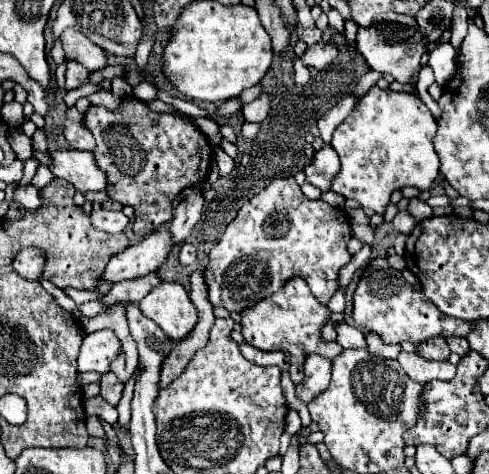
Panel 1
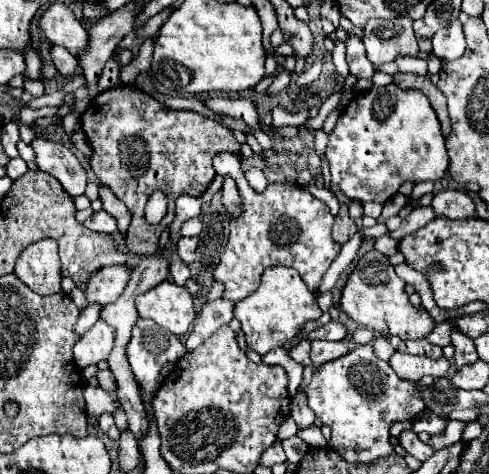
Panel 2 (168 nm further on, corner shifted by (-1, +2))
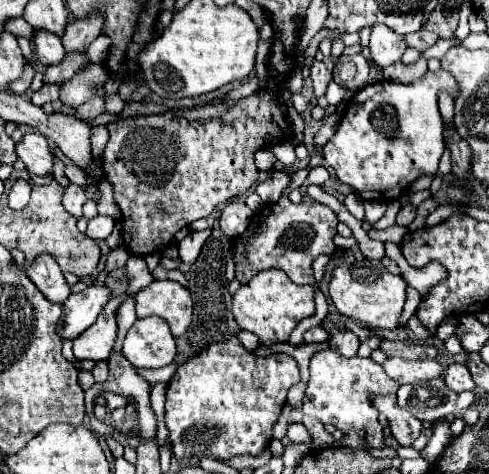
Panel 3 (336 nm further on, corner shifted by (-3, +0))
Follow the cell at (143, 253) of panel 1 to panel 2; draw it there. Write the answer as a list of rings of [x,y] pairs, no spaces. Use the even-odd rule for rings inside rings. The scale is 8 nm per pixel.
[[[128,263],[108,265],[108,267],[102,267],[100,271],[96,271],[86,285],[88,303],[108,305],[108,303],[116,301],[122,295],[124,287],[128,285],[130,273],[132,273],[132,267]]]

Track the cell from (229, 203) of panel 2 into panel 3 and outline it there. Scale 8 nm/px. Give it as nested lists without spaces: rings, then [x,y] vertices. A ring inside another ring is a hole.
[[[236,199],[222,209],[220,229],[228,239],[236,239],[246,231],[246,227],[250,225],[250,219],[252,219],[252,211],[248,209],[248,205]]]

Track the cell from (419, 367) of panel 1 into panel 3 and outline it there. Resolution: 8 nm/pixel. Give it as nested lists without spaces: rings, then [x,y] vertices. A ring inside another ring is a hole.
[[[392,357],[392,359],[386,359],[382,363],[382,367],[384,367],[386,375],[390,379],[394,379],[396,383],[400,383],[400,385],[418,383],[418,381],[430,381],[430,379],[440,377],[442,371],[444,371],[444,367],[434,359],[406,361],[406,359]]]

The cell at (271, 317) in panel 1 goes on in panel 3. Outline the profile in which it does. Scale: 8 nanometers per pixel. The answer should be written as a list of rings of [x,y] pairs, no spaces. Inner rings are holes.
[[[278,269],[260,271],[248,283],[240,285],[240,289],[234,293],[232,313],[242,329],[260,337],[262,345],[284,343],[288,341],[290,333],[302,319],[314,315],[314,291],[316,289],[318,285],[302,287],[302,285],[290,283],[284,271],[278,271]]]

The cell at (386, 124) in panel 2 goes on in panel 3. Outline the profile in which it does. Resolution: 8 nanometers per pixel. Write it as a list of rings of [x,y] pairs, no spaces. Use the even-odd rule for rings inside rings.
[[[440,69],[440,71],[436,71],[436,73],[428,71],[422,79],[414,81],[414,83],[408,83],[408,85],[396,83],[396,81],[376,81],[376,83],[370,83],[370,85],[362,87],[360,91],[356,91],[354,97],[350,99],[348,107],[346,107],[344,113],[342,113],[338,131],[336,131],[334,137],[324,145],[324,159],[326,159],[326,163],[334,169],[338,181],[350,185],[362,199],[368,199],[368,201],[384,201],[384,203],[388,203],[388,201],[394,201],[394,199],[398,199],[400,195],[404,195],[404,191],[406,191],[406,189],[412,185],[412,181],[418,179],[420,175],[436,175],[440,157],[442,157],[442,153],[444,153],[444,123],[442,123],[442,115],[440,115],[440,111],[438,111],[438,93],[440,93],[440,91],[446,91],[446,93],[450,93],[452,97],[456,97],[456,95],[460,93],[458,81],[456,81],[448,71],[444,71],[444,69]]]

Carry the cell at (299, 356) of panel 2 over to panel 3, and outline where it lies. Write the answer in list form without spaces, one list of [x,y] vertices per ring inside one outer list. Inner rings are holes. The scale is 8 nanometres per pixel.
[[[301,382],[293,385],[287,394],[287,402],[292,408],[301,408],[302,399],[304,397],[304,391],[307,383]]]

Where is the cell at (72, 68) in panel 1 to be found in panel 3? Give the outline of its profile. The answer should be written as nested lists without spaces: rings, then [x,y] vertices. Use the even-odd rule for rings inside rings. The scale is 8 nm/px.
[[[34,31],[32,45],[34,45],[34,55],[42,65],[60,63],[64,57],[64,47],[60,37],[50,31]]]

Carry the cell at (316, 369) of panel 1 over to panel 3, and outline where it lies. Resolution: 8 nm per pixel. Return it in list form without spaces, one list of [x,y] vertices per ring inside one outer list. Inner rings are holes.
[[[340,331],[330,337],[330,347],[344,357],[354,357],[360,347],[360,339],[352,331]]]

